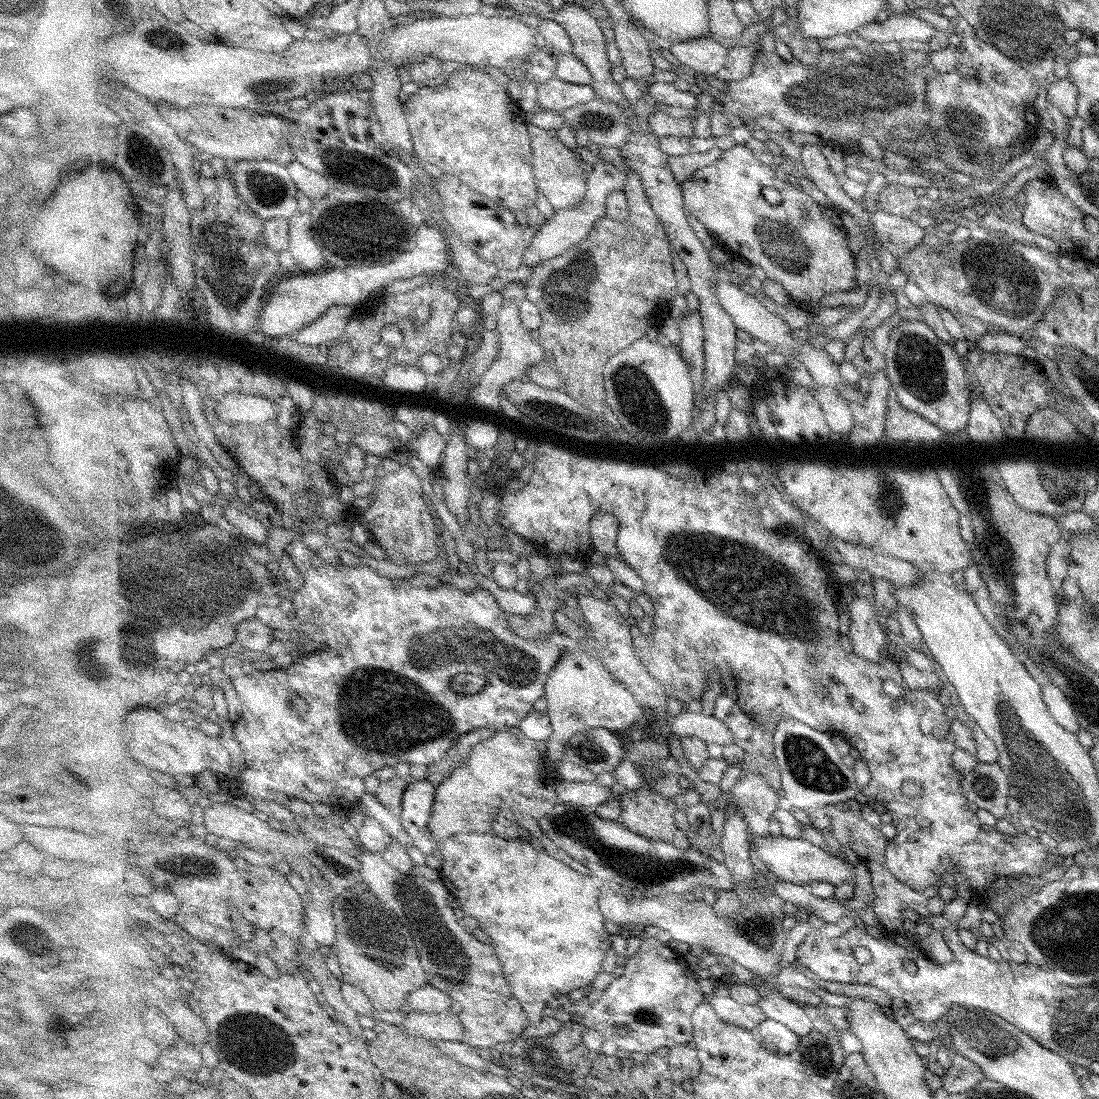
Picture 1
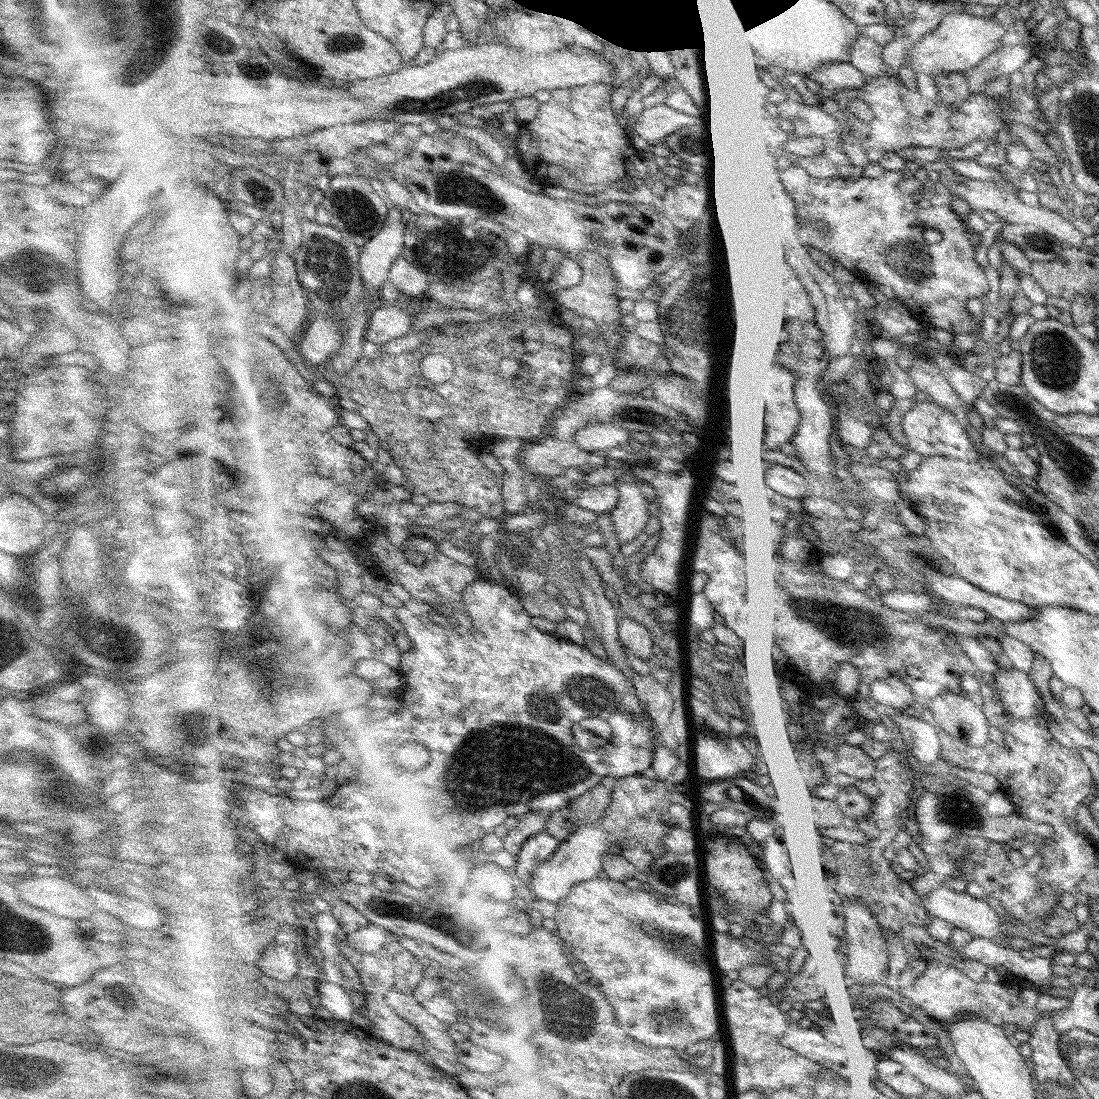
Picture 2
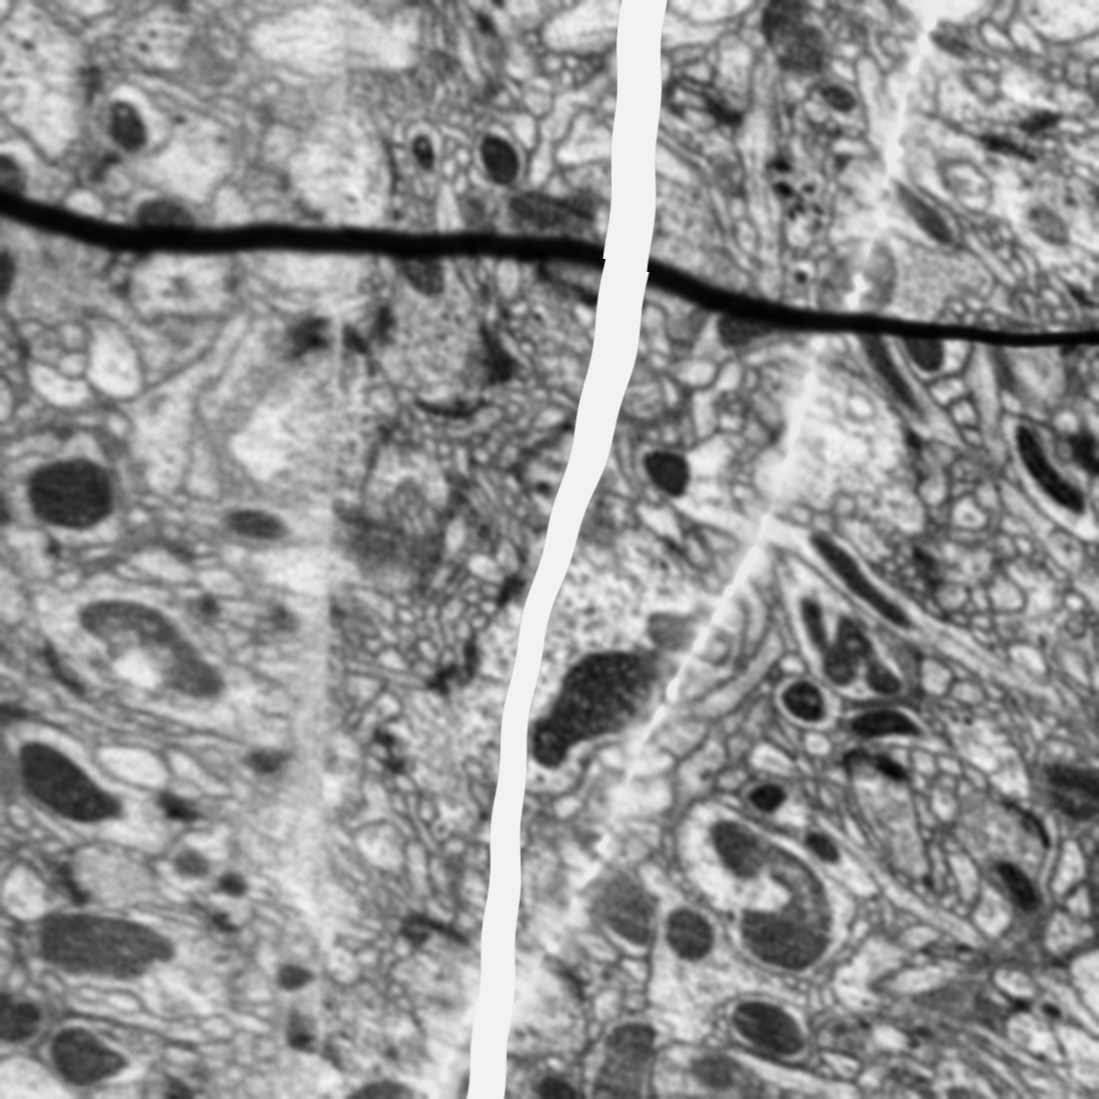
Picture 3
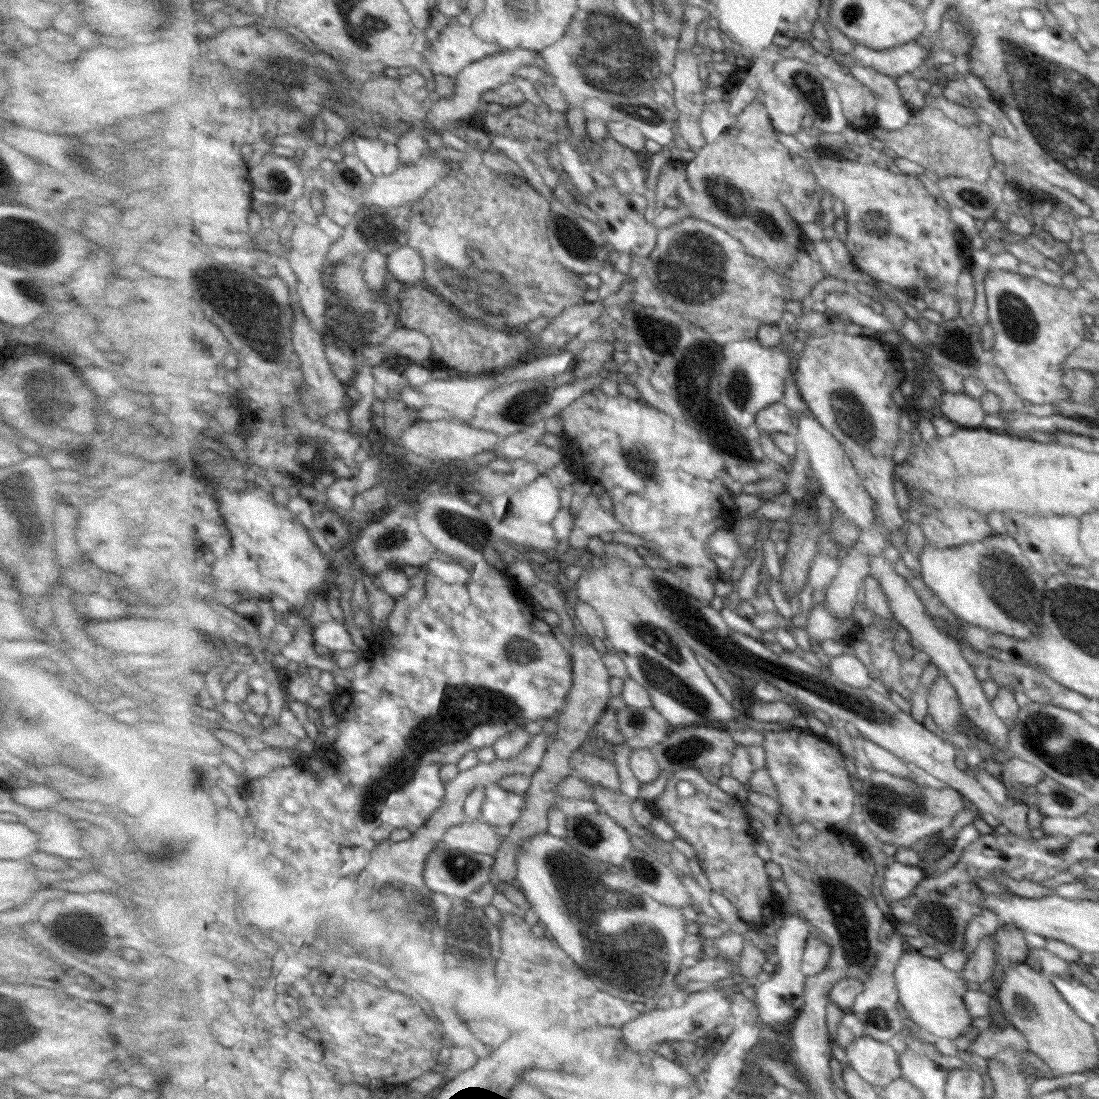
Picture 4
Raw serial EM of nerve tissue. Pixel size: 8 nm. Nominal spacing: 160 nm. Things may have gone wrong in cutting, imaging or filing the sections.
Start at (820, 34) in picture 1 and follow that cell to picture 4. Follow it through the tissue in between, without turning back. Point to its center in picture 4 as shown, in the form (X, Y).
(880, 23)

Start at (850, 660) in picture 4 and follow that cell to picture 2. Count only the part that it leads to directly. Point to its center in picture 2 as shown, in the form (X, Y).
(924, 742)

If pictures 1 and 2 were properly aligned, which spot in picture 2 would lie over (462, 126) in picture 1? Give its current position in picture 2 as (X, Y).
(574, 152)

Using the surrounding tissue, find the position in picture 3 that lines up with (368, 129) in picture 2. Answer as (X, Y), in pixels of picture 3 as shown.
(513, 70)

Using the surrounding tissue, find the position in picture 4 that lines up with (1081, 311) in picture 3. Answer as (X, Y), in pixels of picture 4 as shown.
(905, 306)

